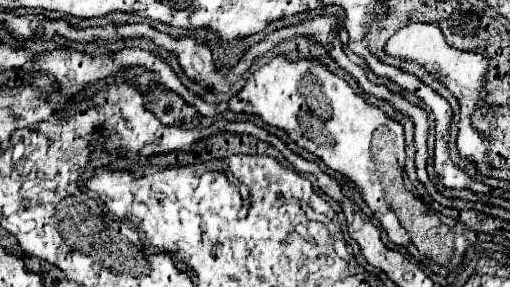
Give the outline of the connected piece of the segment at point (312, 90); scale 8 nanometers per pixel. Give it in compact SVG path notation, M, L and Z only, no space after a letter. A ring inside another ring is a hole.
M276 55L264 67L248 75L244 89L236 99L244 101L246 113L256 113L268 125L282 127L300 147L324 159L330 169L346 175L348 181L360 189L364 201L382 223L392 243L406 247L408 253L422 263L424 257L440 265L450 261L454 255L454 233L450 227L438 225L442 229L440 237L424 235L424 231L436 231L424 229L432 221L434 211L412 195L416 189L404 171L404 127L390 119L380 107L370 105L354 93L354 89L320 59L290 61L286 55ZM386 193L398 193L398 197L390 201L386 199Z

